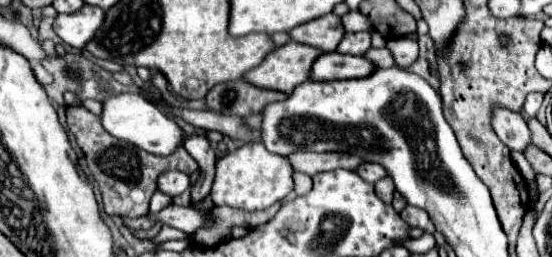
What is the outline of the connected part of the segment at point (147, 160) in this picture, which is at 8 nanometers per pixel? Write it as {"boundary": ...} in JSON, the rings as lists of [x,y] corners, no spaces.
{"boundary":[[[83,105],[67,107],[67,125],[77,139],[77,145],[85,153],[95,181],[101,187],[105,213],[109,215],[121,215],[121,217],[131,217],[131,219],[147,215],[151,195],[157,189],[157,177],[167,169],[177,169],[181,161],[181,153],[183,153],[183,171],[187,175],[193,175],[199,169],[199,165],[189,157],[183,145],[179,145],[169,157],[157,157],[157,155],[137,149],[135,145],[129,145],[127,141],[117,141],[115,137],[105,133],[105,129],[101,129],[99,117],[87,111]]]}

